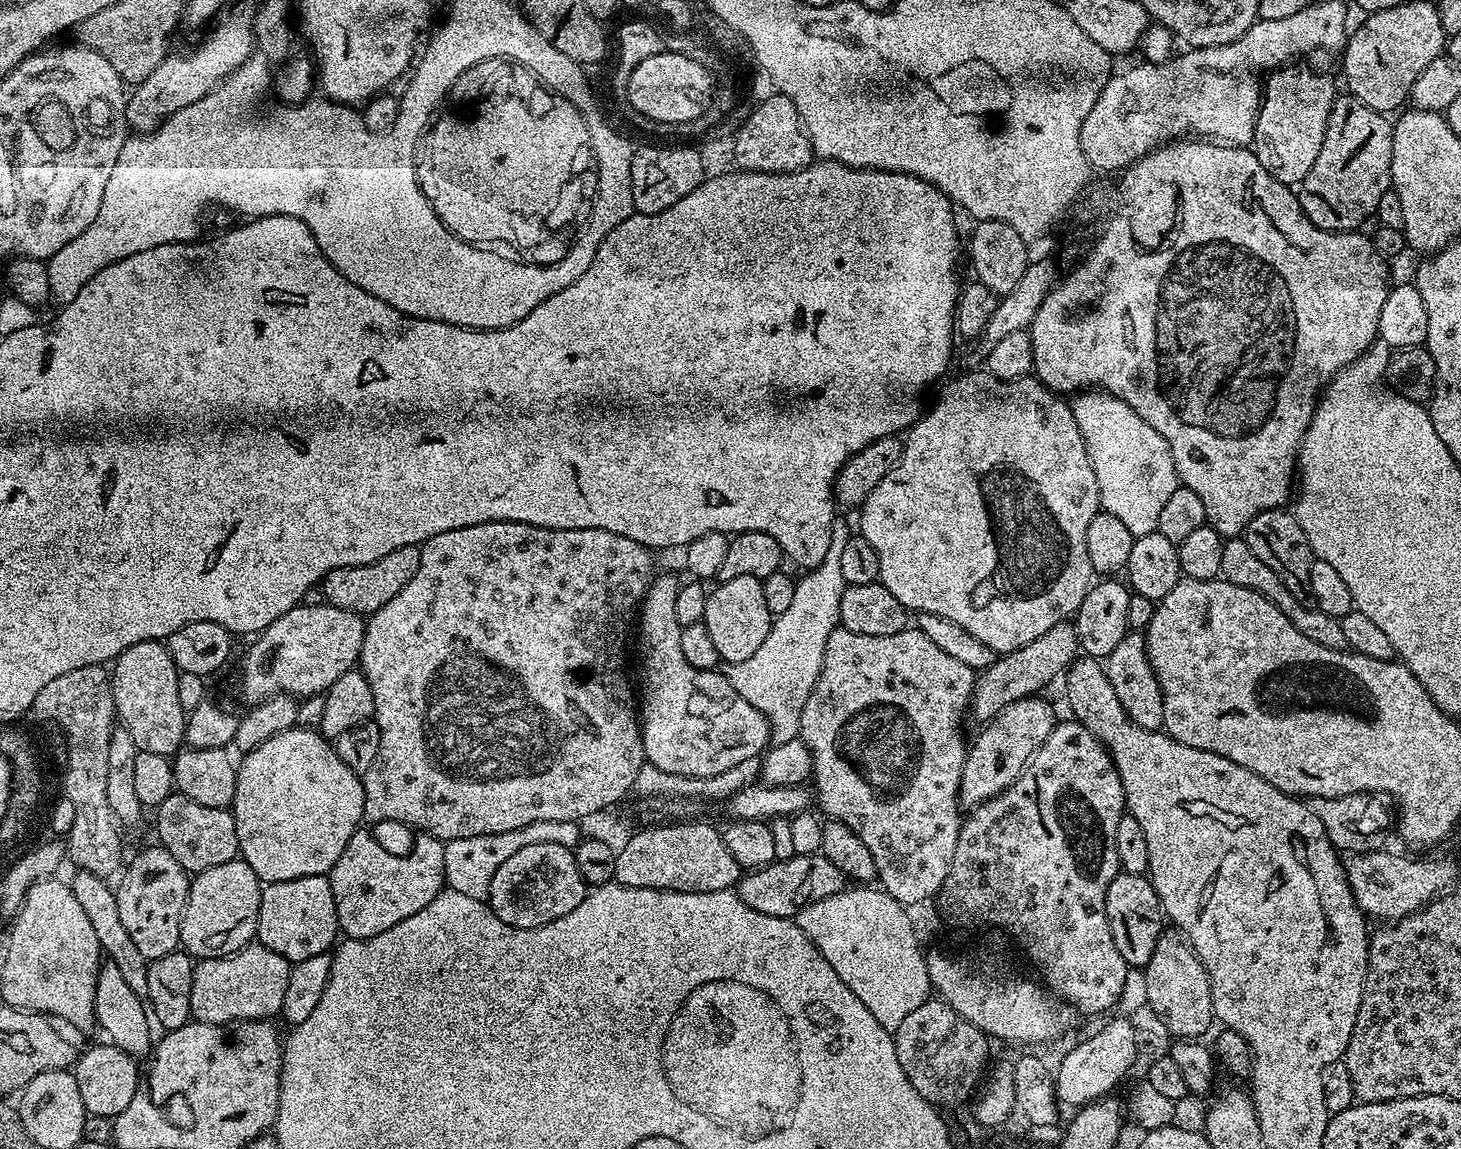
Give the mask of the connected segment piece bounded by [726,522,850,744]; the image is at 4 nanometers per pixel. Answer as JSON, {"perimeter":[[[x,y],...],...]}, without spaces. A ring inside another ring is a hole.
{"perimeter":[[[844,522],[833,523],[832,541],[826,550],[826,558],[822,558],[819,566],[804,574],[804,577],[799,577],[794,590],[794,603],[790,605],[790,610],[786,610],[786,614],[773,619],[770,634],[766,634],[766,642],[762,642],[762,646],[758,646],[758,650],[754,650],[754,654],[750,654],[750,658],[731,665],[727,669],[727,678],[734,686],[736,693],[742,698],[746,698],[746,702],[750,702],[750,706],[754,706],[754,710],[762,713],[765,720],[768,721],[772,744],[785,744],[797,739],[800,730],[799,718],[810,698],[812,687],[816,685],[816,679],[820,676],[826,642],[833,630],[839,625],[840,603],[846,587],[842,578],[840,559],[842,558],[842,546],[846,546],[849,535]]]}

